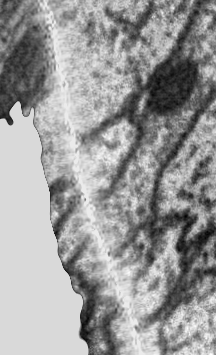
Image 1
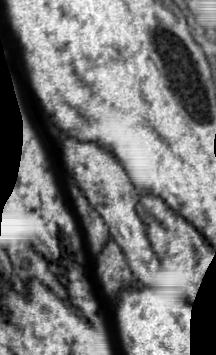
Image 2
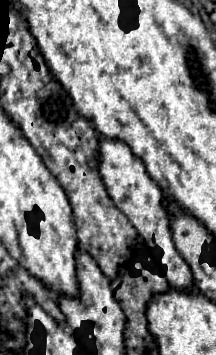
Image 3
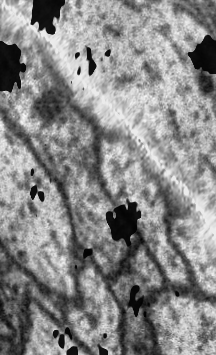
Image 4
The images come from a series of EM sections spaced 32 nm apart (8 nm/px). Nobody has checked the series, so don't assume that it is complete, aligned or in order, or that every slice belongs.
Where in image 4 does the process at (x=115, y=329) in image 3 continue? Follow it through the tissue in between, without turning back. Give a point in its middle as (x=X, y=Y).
(x=96, y=322)

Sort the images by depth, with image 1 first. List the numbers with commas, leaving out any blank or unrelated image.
1, 2, 3, 4

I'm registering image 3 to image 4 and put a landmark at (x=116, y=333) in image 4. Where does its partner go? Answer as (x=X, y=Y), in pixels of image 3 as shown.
(x=122, y=339)

